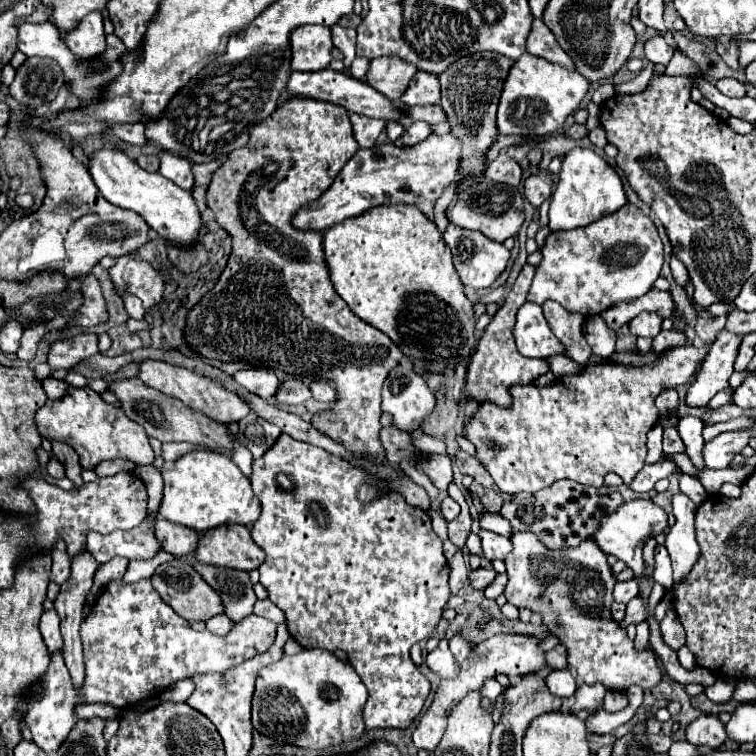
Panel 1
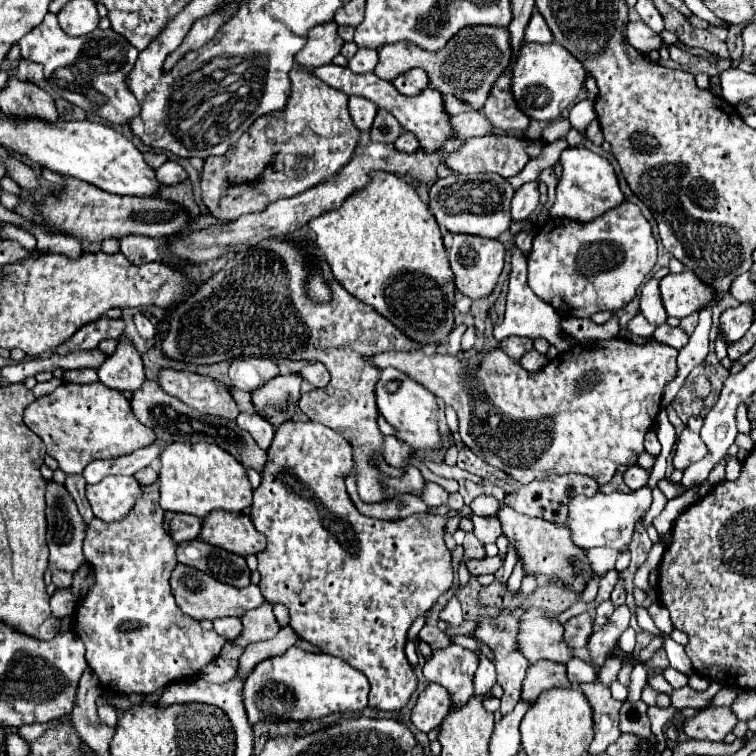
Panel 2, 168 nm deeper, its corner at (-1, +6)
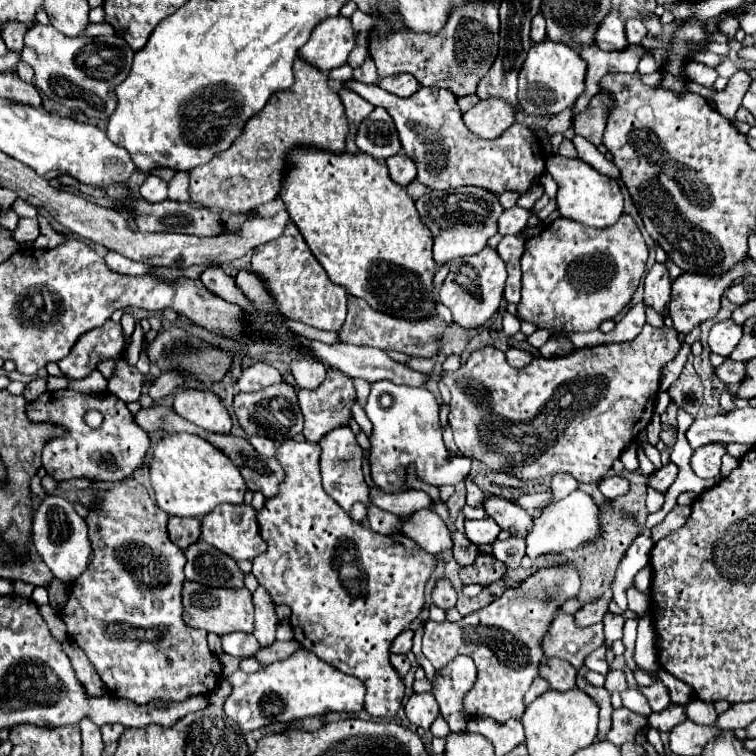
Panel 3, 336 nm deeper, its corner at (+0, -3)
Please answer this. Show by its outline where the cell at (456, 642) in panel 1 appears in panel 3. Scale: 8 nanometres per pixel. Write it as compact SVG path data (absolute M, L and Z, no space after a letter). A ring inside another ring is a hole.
M439 580L435 590L433 590L433 604L443 608L443 610L449 610L457 604L457 592L451 588L449 580Z

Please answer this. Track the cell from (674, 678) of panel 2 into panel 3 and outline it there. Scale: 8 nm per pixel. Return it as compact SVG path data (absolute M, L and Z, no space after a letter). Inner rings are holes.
M655 680L649 688L641 686L641 694L649 700L649 706L651 706L653 712L661 712L671 702L669 690L667 690L667 686L661 680Z

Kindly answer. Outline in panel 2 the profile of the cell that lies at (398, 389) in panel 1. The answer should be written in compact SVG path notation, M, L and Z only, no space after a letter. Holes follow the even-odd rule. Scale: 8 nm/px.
M384 369L380 373L380 379L378 379L374 391L376 391L378 411L394 427L396 439L410 445L416 451L434 451L434 453L438 453L442 449L442 437L438 433L436 397L426 387L422 387L420 383L416 383L414 379L410 379L408 375L404 375L398 369Z

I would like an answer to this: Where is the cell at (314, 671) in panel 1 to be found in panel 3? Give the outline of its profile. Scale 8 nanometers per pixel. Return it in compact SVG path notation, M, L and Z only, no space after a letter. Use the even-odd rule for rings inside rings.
M299 648L287 660L273 662L255 674L237 670L227 676L233 692L225 702L225 714L237 722L243 732L257 730L275 722L293 722L301 718L323 716L329 712L359 712L363 710L365 684L355 676L349 676L331 664L325 664L313 652Z

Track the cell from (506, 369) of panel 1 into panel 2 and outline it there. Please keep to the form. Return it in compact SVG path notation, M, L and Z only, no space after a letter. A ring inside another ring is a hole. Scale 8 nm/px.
M506 337L504 341L500 341L500 347L514 359L520 361L520 357L532 349L530 339L522 339L522 337Z

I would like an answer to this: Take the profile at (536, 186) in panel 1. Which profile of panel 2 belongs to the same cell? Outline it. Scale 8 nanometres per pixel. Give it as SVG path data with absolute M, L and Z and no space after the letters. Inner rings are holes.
M538 181L526 183L520 189L516 189L512 199L512 209L510 209L512 221L524 221L526 217L530 217L532 211L538 207L538 197L540 197Z

